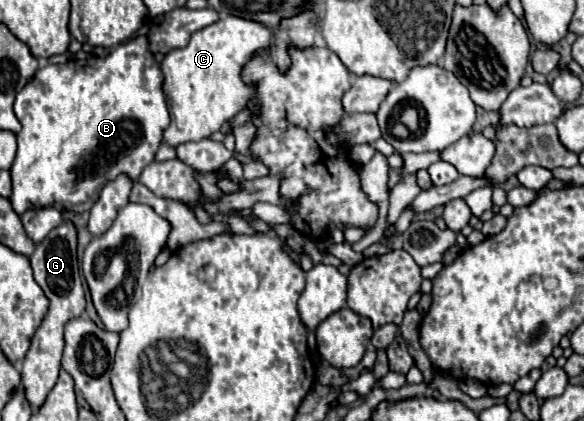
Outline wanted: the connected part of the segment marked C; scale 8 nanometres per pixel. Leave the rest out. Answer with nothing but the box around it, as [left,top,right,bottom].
[162,16,270,146]

